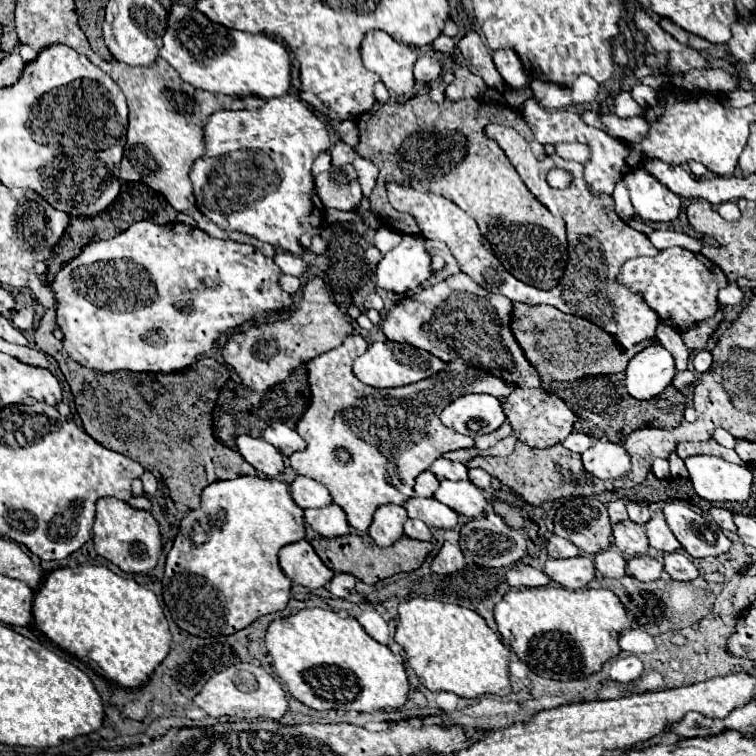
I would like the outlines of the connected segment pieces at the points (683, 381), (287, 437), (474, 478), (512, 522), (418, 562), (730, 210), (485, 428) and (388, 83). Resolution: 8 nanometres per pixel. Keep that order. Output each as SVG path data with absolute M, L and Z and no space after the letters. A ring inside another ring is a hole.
M679 371L675 377L673 377L673 387L677 387L679 391L685 391L691 383L693 383L695 375L691 371Z
M277 421L273 425L269 425L263 435L261 435L267 443L275 445L277 449L291 449L291 451L301 451L305 449L305 439L291 427L287 427L283 421Z
M477 467L477 469L469 469L469 479L479 489L487 489L489 487L489 481L491 481L491 475L485 469L479 469Z
M495 501L493 507L495 507L495 513L501 515L503 521L505 521L509 527L513 527L513 529L521 529L521 527L523 527L523 517L521 517L521 513L519 513L515 507L511 507L511 505L507 505L507 503L501 503L501 501Z
M343 535L343 537L317 537L311 541L315 553L321 557L321 561L333 571L333 573L349 573L357 579L361 579L367 585L375 585L381 579L387 579L395 573L403 573L403 571L415 571L423 565L423 561L427 559L427 555L433 551L433 543L427 541L415 541L409 537L401 537L397 543L393 543L391 547L377 547L375 541L369 535Z
M735 201L721 203L717 211L719 211L719 215L721 215L723 219L727 219L727 221L737 221L737 219L741 217L741 211L739 211L739 207L737 207L737 203L735 203Z
M463 395L443 409L441 423L461 435L475 437L499 429L505 423L505 415L499 399L493 395ZM471 421L479 423L477 431L469 427Z
M369 31L361 45L365 67L381 77L385 87L395 95L407 95L415 87L413 63L415 51L397 43L385 31Z

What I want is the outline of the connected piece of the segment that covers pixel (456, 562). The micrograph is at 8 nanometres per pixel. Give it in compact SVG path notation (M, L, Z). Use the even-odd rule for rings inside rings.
M449 541L443 543L441 551L437 553L437 557L431 563L431 569L439 575L451 575L457 573L465 567L465 557L461 553L461 549L457 545L451 545Z

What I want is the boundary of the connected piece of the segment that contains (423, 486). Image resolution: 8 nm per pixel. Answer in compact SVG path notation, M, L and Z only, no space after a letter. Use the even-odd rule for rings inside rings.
M423 471L415 479L415 495L419 495L419 497L433 497L437 487L439 487L439 479L431 471Z

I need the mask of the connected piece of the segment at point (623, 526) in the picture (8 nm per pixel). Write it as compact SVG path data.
M621 521L613 527L613 537L615 537L615 545L619 547L621 553L625 553L627 557L637 557L637 555L645 555L649 549L649 541L645 535L645 529L633 521Z

